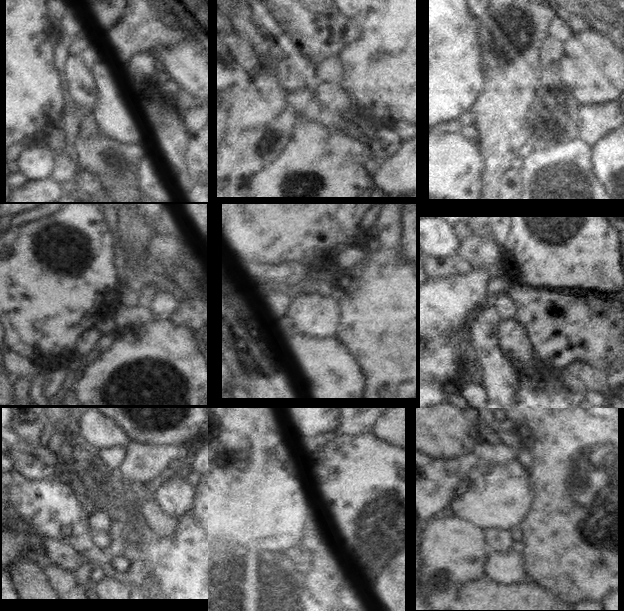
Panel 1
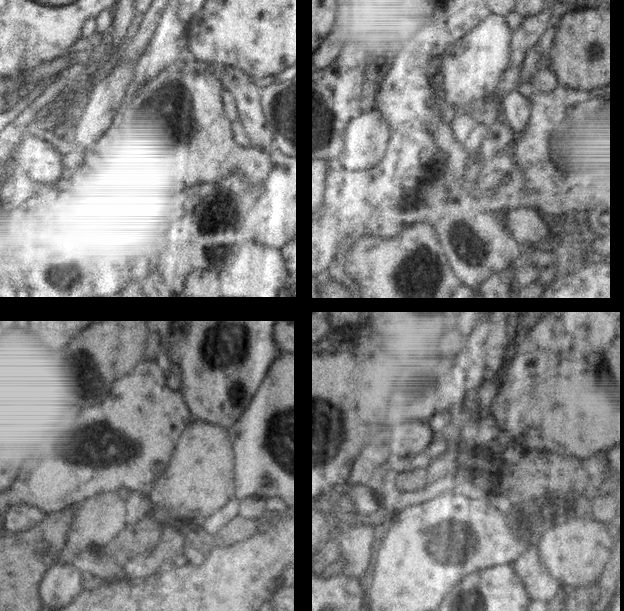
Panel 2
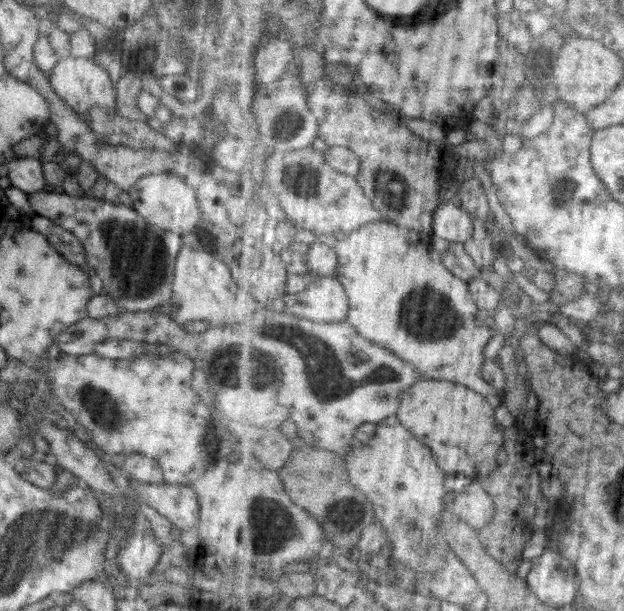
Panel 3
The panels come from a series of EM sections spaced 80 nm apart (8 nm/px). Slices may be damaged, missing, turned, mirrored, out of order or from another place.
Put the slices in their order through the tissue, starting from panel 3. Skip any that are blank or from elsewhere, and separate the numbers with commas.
3, 2, 1

